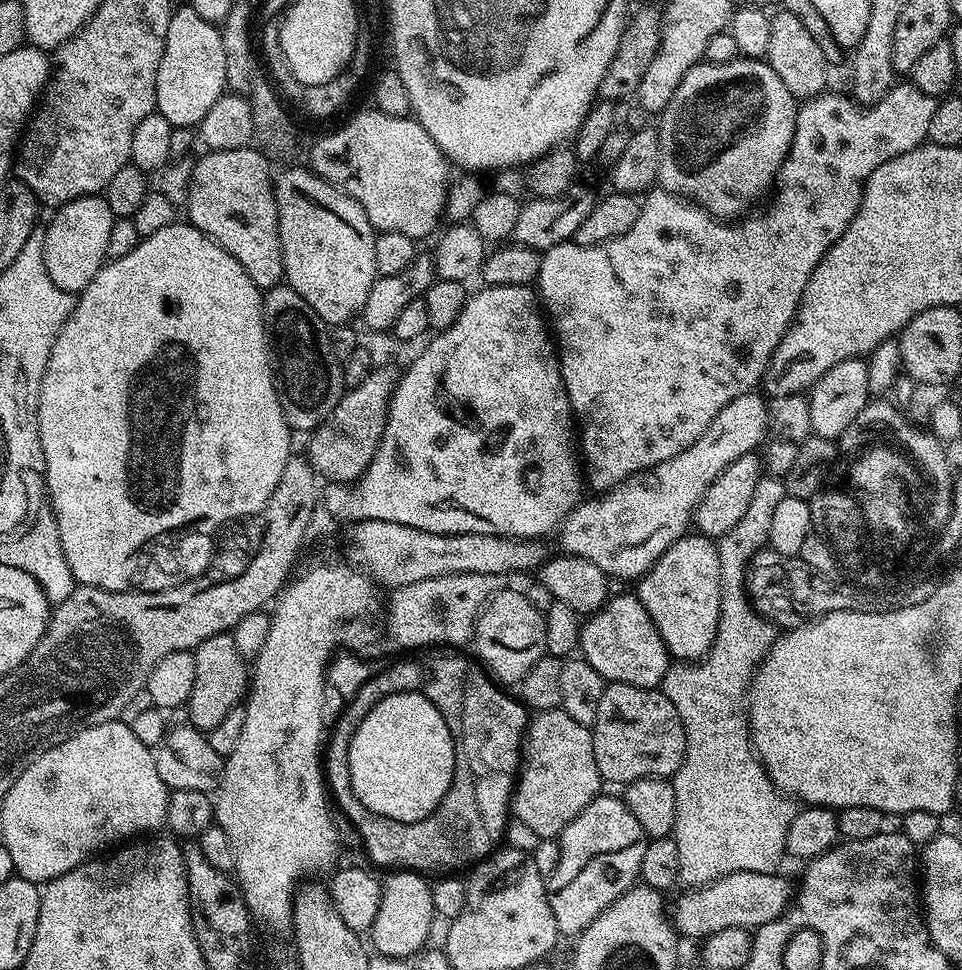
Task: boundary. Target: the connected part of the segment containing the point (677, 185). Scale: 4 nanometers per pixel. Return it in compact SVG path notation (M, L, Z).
M737 58L725 64L709 64L701 62L695 64L678 86L670 98L670 102L662 115L659 117L658 131L660 134L660 153L658 154L658 174L656 179L659 187L663 191L681 197L699 208L705 208L712 216L721 222L735 222L751 213L757 207L756 203L760 199L767 197L773 191L776 183L776 176L780 173L780 167L784 164L784 159L788 157L788 151L792 149L792 139L796 133L796 113L798 111L798 101L795 96L782 86L782 78L774 74L774 70L764 60L749 60L747 58Z

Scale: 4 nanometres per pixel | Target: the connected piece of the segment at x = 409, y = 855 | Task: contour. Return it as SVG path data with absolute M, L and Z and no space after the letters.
M325 745L322 756L325 783L331 797L341 812L358 830L360 840L367 856L378 866L392 870L415 871L428 874L428 824L420 819L416 823L396 822L382 815L374 815L354 794L350 782L349 748L331 748Z

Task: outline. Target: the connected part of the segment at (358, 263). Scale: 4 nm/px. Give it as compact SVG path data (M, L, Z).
M311 167L288 168L277 175L274 180L276 190L276 209L278 210L278 230L282 242L282 262L284 263L284 280L289 288L293 288L318 314L325 325L347 325L364 311L366 294L370 294L370 286L378 275L374 262L374 242L377 231L372 227L370 218L366 218L366 210L347 196L341 188L335 188L312 171Z

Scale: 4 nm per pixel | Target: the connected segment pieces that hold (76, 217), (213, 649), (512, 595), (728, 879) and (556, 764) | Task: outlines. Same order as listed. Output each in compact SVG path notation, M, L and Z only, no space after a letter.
M103 195L80 196L60 205L51 213L52 221L44 228L44 257L46 270L54 286L73 294L84 291L106 263L106 241L114 219Z
M220 632L214 638L206 638L192 652L194 658L194 690L190 690L190 724L207 734L211 732L230 710L241 707L242 701L250 691L250 668L245 657L238 654L234 638L227 632Z
M507 588L497 592L485 604L484 611L481 612L480 619L476 622L474 645L476 644L476 652L480 655L481 662L485 664L481 665L501 685L512 684L512 686L516 686L519 685L522 678L526 678L526 670L530 670L530 666L534 666L534 662L538 662L546 654L546 622L544 621L545 613L539 612L523 591L515 592L514 589Z
M735 872L718 878L713 884L685 891L685 896L676 900L676 905L670 908L670 924L681 937L689 936L695 942L703 942L710 934L718 934L718 930L727 930L733 926L755 930L766 922L774 922L774 918L788 909L794 895L794 884L786 877L771 872Z
M561 707L535 713L526 729L522 767L514 784L515 819L526 822L542 838L559 837L588 803L601 795L600 787L589 725L574 722Z

